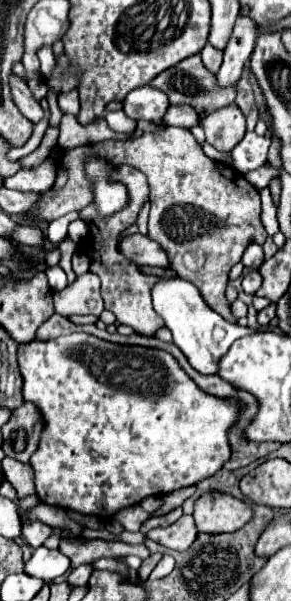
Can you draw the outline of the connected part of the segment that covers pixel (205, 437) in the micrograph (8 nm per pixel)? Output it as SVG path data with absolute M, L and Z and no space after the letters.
M70 333L62 335L50 341L30 341L28 345L18 345L18 367L22 373L22 395L24 403L34 403L44 419L44 429L40 435L40 445L38 451L30 457L30 465L36 473L36 493L40 501L46 505L70 509L80 515L94 515L98 519L112 519L114 513L138 505L144 497L150 495L166 495L170 491L196 485L206 477L212 477L216 471L222 469L222 465L230 459L230 445L228 445L228 429L238 417L240 405L234 401L224 401L212 395L206 395L196 387L196 383L182 371L182 367L176 363L176 359L158 349L146 349L146 347L132 347L132 345L116 345L102 341L94 335L88 333Z

